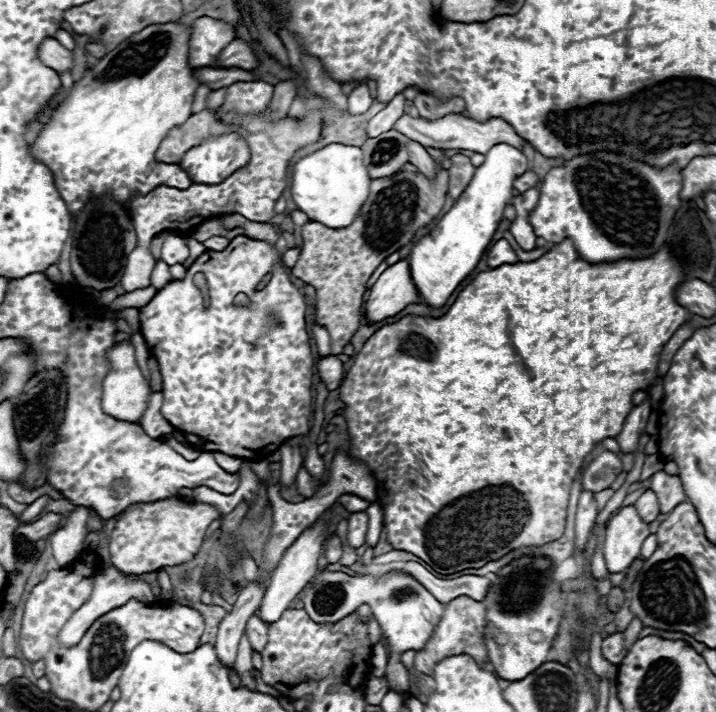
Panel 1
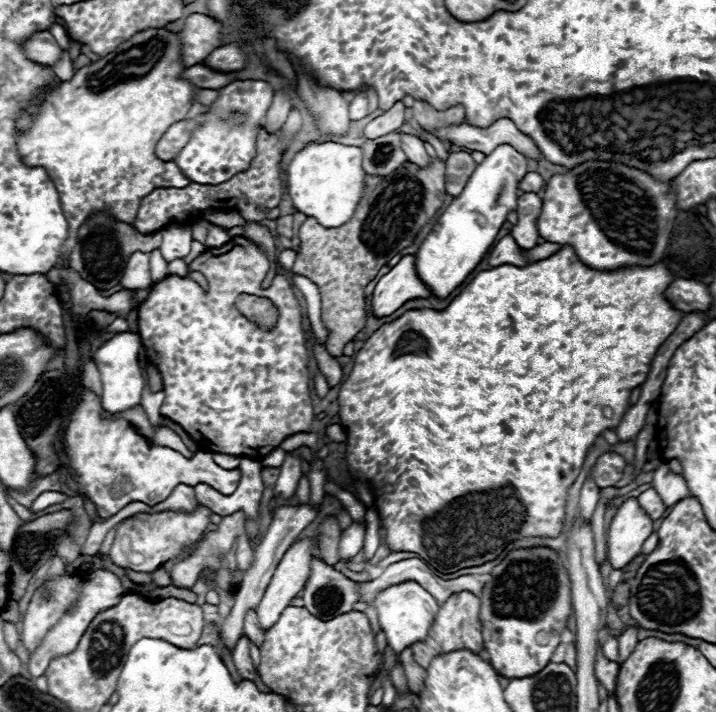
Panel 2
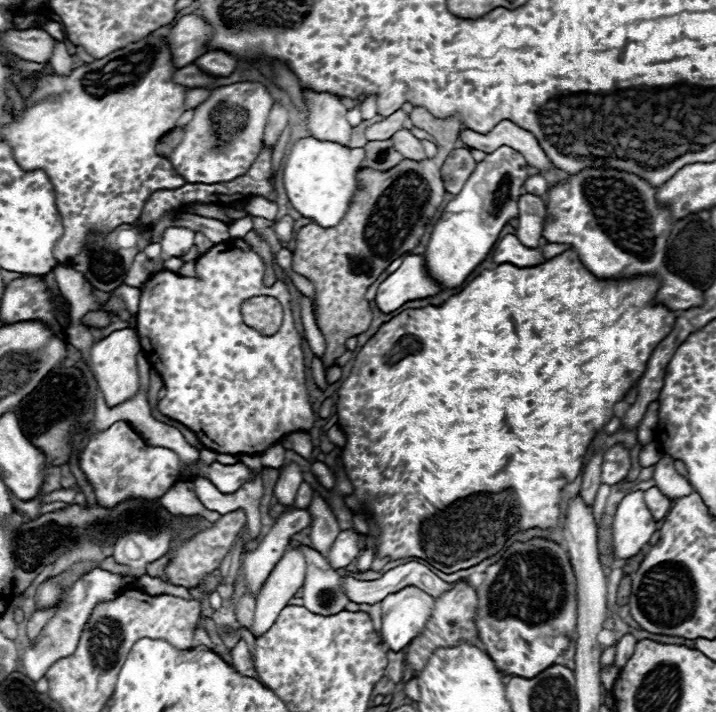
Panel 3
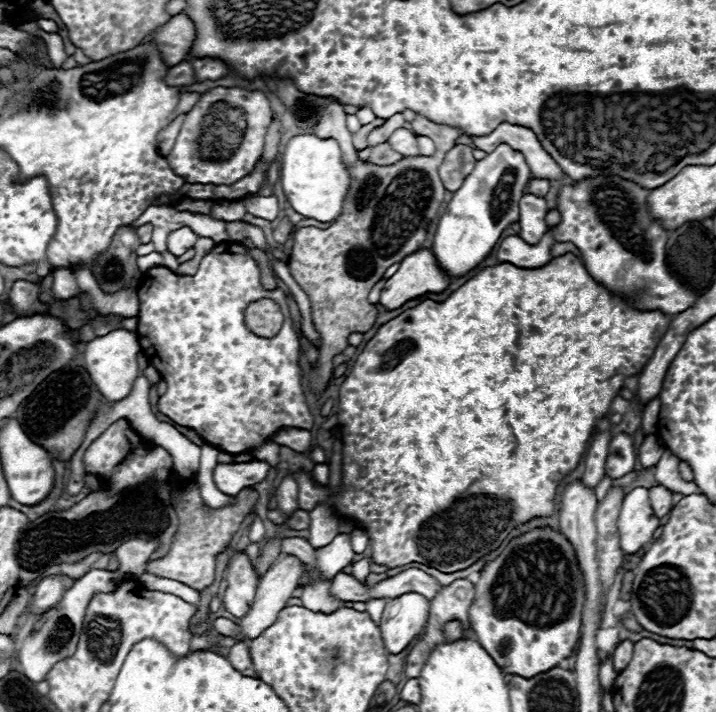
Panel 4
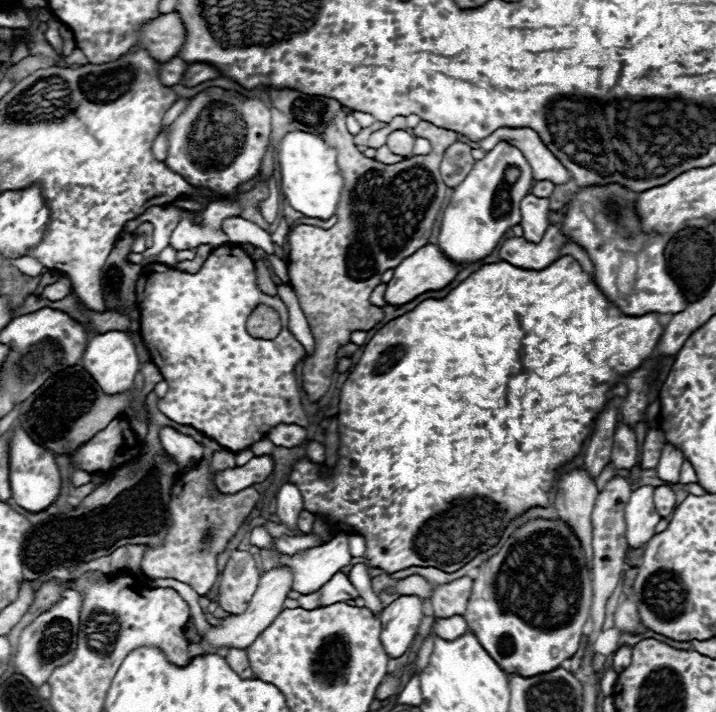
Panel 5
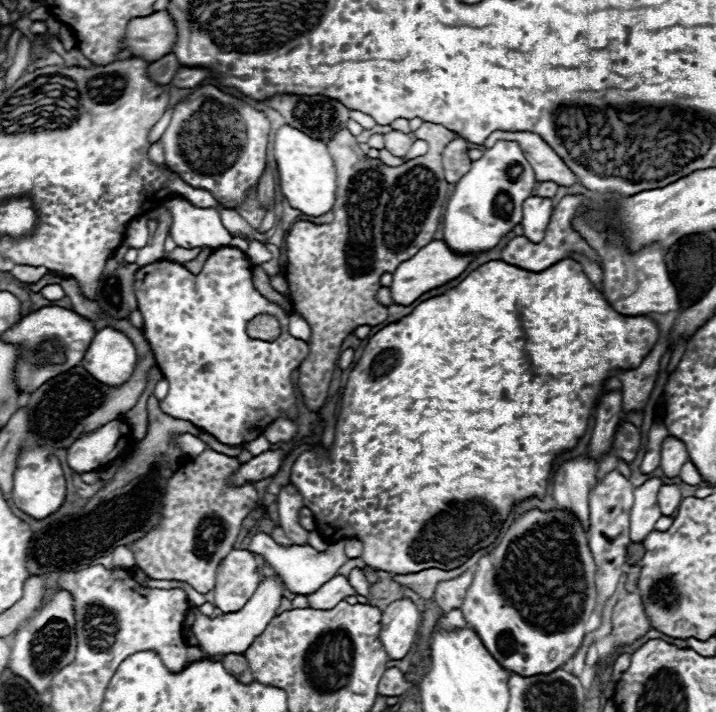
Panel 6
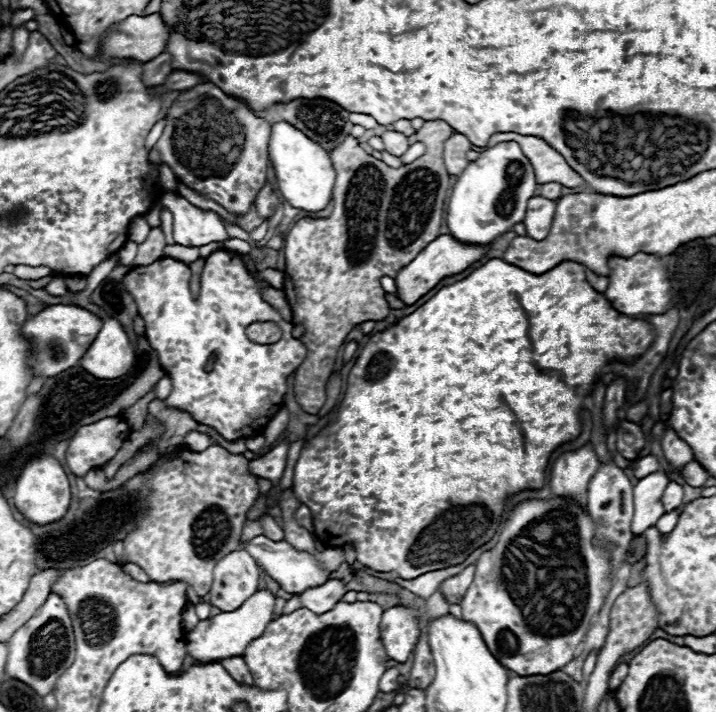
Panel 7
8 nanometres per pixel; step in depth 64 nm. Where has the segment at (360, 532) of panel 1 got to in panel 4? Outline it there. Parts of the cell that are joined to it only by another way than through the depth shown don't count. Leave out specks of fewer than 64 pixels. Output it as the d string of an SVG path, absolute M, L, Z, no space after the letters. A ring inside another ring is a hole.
M338 534L328 546L316 550L316 568L318 572L322 572L324 576L332 578L334 574L342 572L344 566L354 562L356 552L352 550L352 542L350 542L350 534Z

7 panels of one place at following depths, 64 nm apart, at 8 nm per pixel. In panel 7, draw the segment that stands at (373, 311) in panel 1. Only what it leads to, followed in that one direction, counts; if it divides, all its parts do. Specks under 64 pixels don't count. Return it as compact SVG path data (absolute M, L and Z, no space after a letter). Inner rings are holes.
M442 234L436 240L432 240L410 264L406 264L398 276L394 278L396 282L396 296L404 302L404 304L414 304L418 298L422 298L426 292L430 292L442 278L446 276L454 276L464 272L472 262L480 260L486 254L488 246L472 246L472 244L460 244L456 242L450 234Z

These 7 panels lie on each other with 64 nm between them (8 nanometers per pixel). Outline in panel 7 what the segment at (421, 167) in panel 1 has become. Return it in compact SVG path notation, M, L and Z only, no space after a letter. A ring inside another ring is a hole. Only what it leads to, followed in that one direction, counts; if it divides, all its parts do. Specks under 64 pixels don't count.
M396 130L384 132L384 134L382 134L382 140L384 140L386 150L388 150L390 154L394 154L394 156L402 156L402 154L408 150L408 146L410 146L408 136L404 136L402 132L396 132Z

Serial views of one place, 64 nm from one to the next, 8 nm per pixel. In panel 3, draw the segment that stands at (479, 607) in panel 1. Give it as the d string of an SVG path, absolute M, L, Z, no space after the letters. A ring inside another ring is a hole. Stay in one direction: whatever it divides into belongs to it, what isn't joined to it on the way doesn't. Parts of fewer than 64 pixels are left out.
M458 584L456 588L452 588L450 592L446 592L444 596L440 596L436 600L436 606L432 610L432 618L428 620L428 626L424 630L422 636L414 638L408 644L408 662L412 664L414 670L422 672L428 658L432 656L432 650L438 648L454 648L460 644L474 644L478 646L478 628L476 628L476 610L478 610L478 596L474 592L472 586L468 584ZM418 650L426 650L426 652L418 652Z

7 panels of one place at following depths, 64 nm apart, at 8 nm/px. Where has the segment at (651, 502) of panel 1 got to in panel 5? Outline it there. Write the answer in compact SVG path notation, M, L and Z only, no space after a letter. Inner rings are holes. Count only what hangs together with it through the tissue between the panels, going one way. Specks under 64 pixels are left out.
M658 486L654 490L654 506L656 506L656 512L666 518L674 512L676 508L676 494L670 486Z

